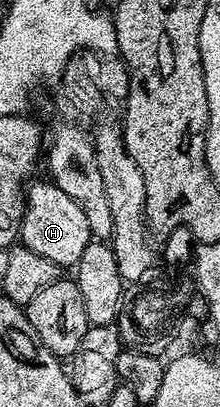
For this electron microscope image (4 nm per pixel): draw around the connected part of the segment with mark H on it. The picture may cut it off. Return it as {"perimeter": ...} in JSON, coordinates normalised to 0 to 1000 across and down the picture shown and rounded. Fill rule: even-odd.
{"perimeter":[[[232,445],[127,452],[114,482],[114,531],[95,538],[91,595],[141,622],[259,646],[264,654],[314,661],[377,631],[377,612],[414,595],[395,533],[377,533],[377,514],[286,474]]]}

